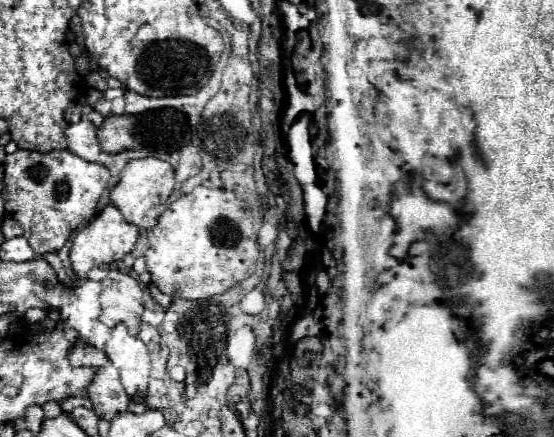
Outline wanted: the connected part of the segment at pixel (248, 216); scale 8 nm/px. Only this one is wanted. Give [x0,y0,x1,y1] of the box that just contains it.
[145,186,259,300]

